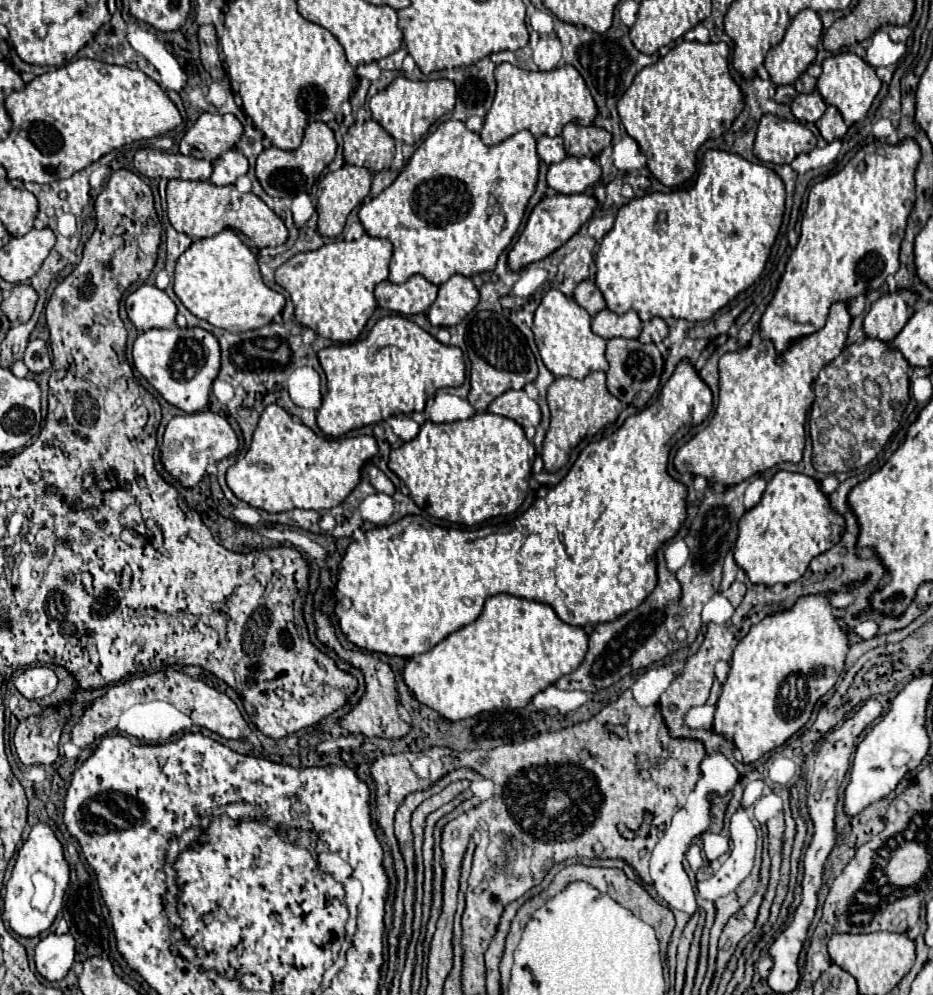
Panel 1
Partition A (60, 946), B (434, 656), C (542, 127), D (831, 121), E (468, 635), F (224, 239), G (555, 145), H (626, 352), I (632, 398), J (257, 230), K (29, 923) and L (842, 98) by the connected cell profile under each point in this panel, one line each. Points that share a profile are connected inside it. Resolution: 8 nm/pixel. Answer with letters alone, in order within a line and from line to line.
A
B E
C
D
F
G
H I
J
K
L

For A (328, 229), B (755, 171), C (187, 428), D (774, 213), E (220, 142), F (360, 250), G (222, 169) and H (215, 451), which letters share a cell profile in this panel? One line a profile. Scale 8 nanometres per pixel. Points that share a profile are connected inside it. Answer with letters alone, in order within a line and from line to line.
A
B D
C H
E
F
G

